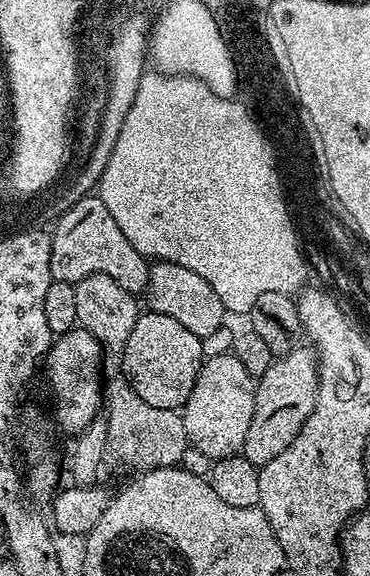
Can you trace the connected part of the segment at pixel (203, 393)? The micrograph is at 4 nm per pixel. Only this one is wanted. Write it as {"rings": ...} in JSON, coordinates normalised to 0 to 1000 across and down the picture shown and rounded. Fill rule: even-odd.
{"rings":[[[627,615],[549,623],[546,641],[489,710],[503,760],[522,783],[527,778],[568,802],[651,786],[686,717],[689,665],[689,655],[670,649],[659,628]]]}

